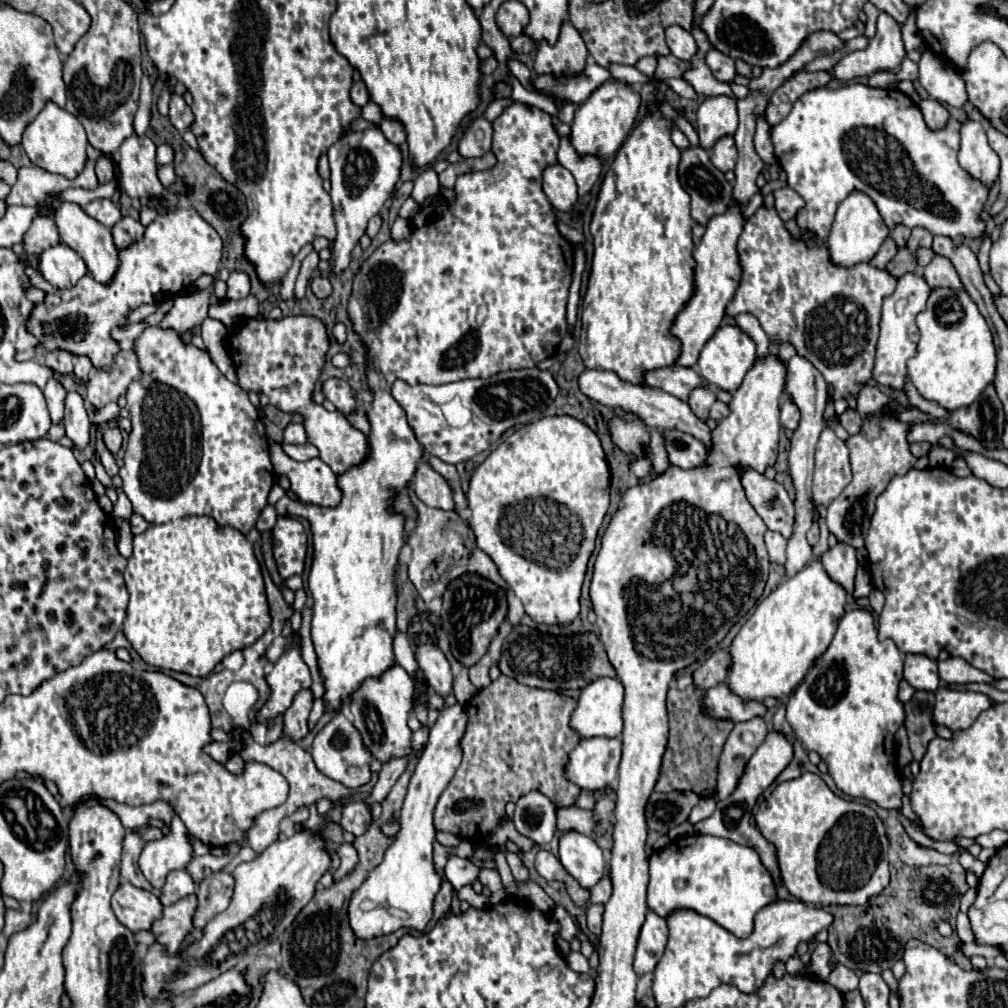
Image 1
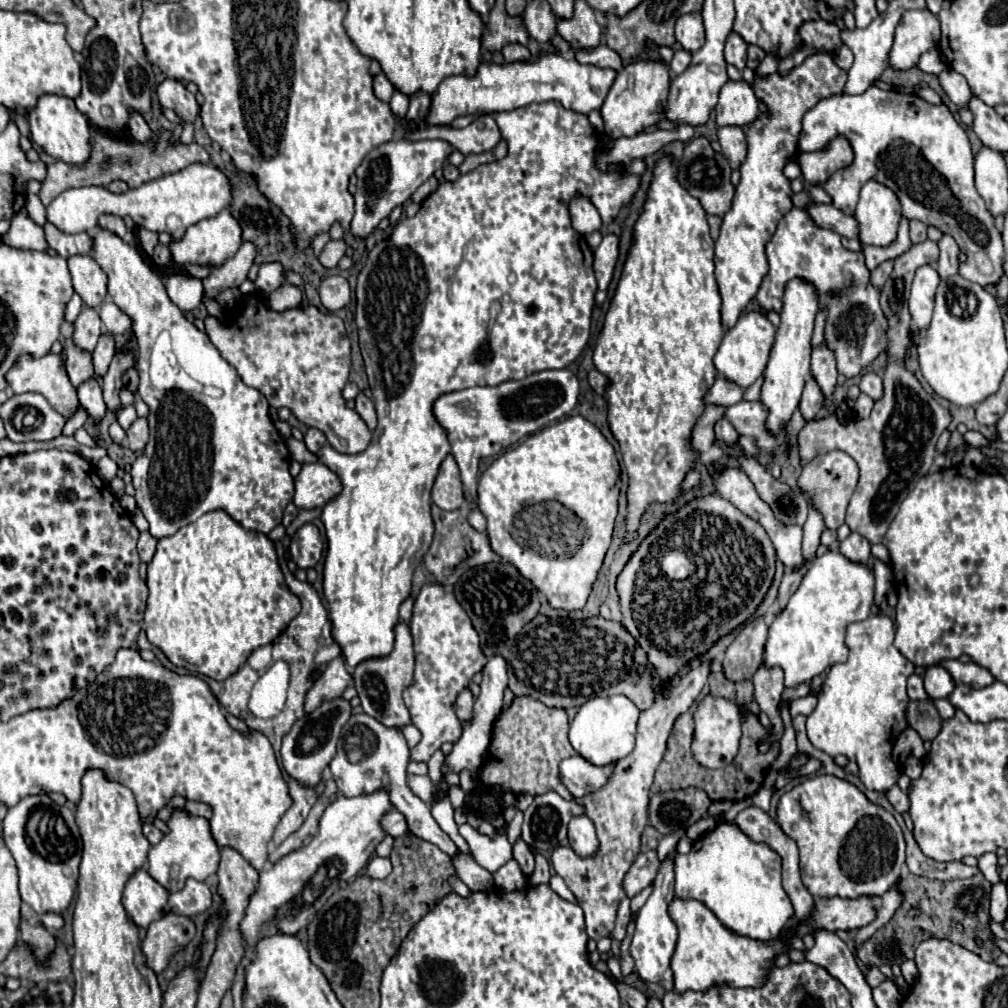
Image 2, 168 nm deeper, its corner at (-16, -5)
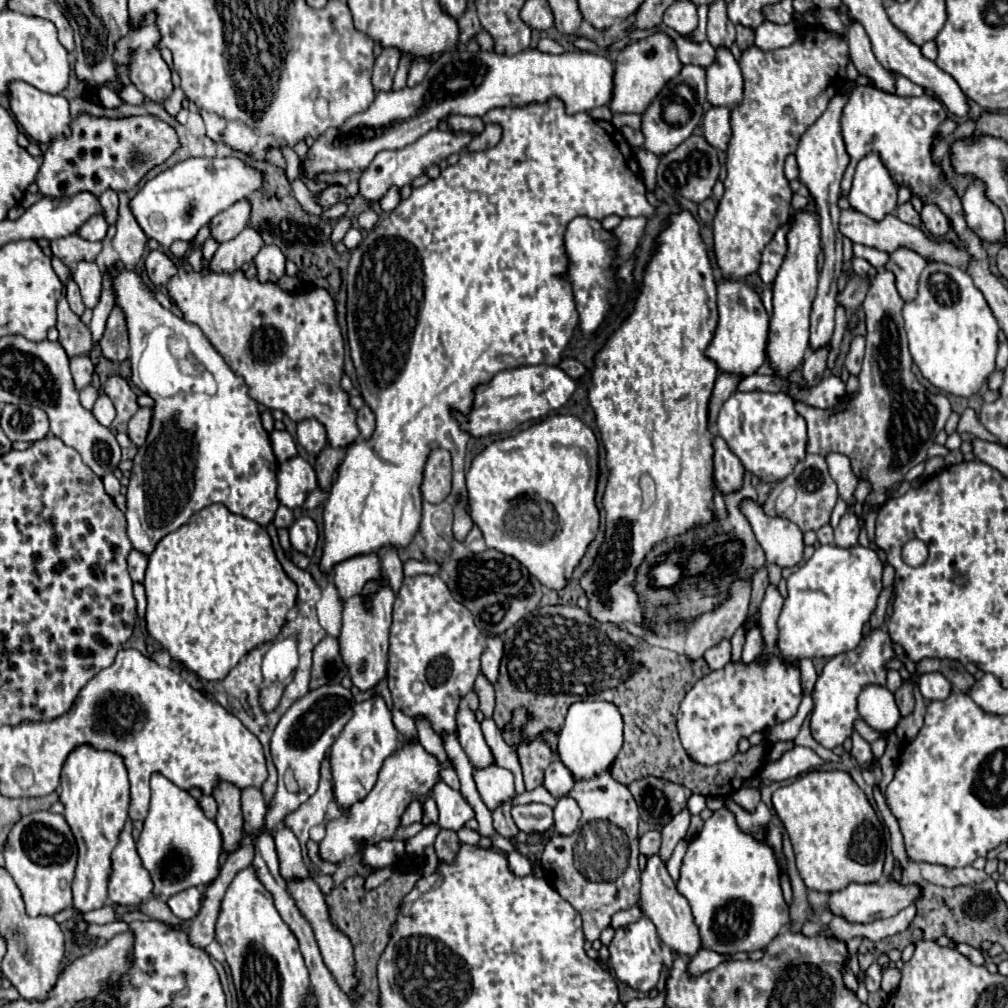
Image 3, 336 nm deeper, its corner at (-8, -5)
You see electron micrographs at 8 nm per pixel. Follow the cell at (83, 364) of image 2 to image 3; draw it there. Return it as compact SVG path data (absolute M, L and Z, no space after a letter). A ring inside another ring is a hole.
M66 298L58 302L58 322L56 328L60 332L58 342L66 350L68 358L76 356L90 356L92 350L92 338L88 332L88 326L80 322L80 318L68 308Z

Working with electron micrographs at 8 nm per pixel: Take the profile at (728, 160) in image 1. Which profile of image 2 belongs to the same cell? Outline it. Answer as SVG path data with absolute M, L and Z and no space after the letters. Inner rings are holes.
M722 126L722 128L718 128L718 142L722 146L722 154L734 166L740 166L740 162L746 158L744 130L740 126Z

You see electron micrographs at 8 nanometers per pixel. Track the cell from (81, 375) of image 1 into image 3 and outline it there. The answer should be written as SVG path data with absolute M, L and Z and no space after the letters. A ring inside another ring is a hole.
M104 274L104 284L102 284L102 296L100 302L92 310L92 322L90 322L90 332L92 332L92 344L100 344L106 320L114 308L112 300L112 288L110 288L110 274Z

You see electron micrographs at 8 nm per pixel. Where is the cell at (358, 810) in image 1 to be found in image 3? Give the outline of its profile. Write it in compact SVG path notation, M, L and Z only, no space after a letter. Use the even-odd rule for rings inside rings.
M412 800L410 806L406 808L406 812L402 814L400 824L402 824L402 826L410 826L410 824L420 822L420 820L422 820L422 804L420 804L418 800Z

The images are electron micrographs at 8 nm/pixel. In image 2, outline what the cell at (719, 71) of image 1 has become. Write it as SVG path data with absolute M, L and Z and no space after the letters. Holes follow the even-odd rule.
M730 32L728 40L726 40L726 48L724 48L726 62L736 66L738 70L744 70L744 66L746 66L746 48L748 48L748 44L744 40L740 40L740 36L736 36L736 32Z

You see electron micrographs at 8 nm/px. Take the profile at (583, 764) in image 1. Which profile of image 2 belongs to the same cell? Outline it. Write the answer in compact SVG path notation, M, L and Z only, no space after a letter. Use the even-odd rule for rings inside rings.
M576 754L560 762L560 782L570 790L572 796L584 796L602 788L608 782L612 770L614 764L598 768Z

